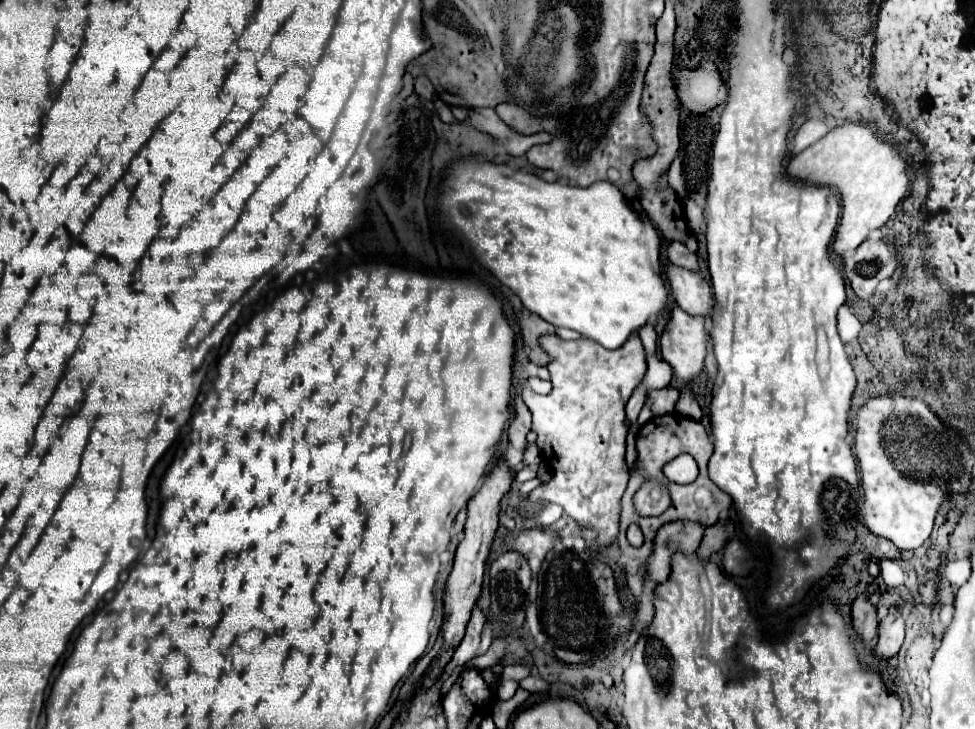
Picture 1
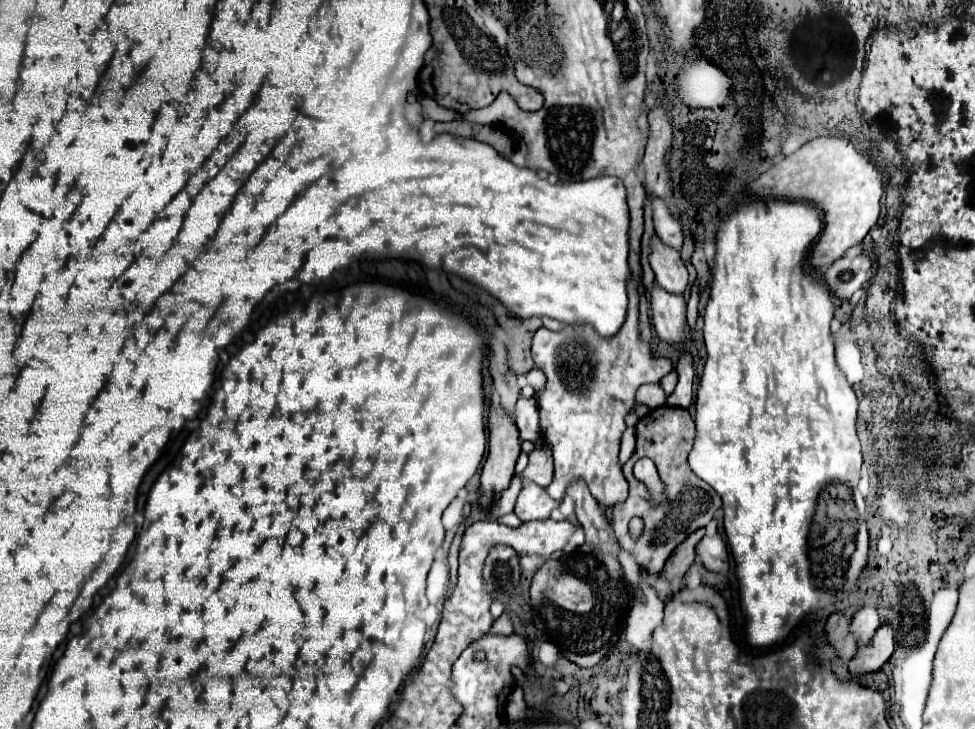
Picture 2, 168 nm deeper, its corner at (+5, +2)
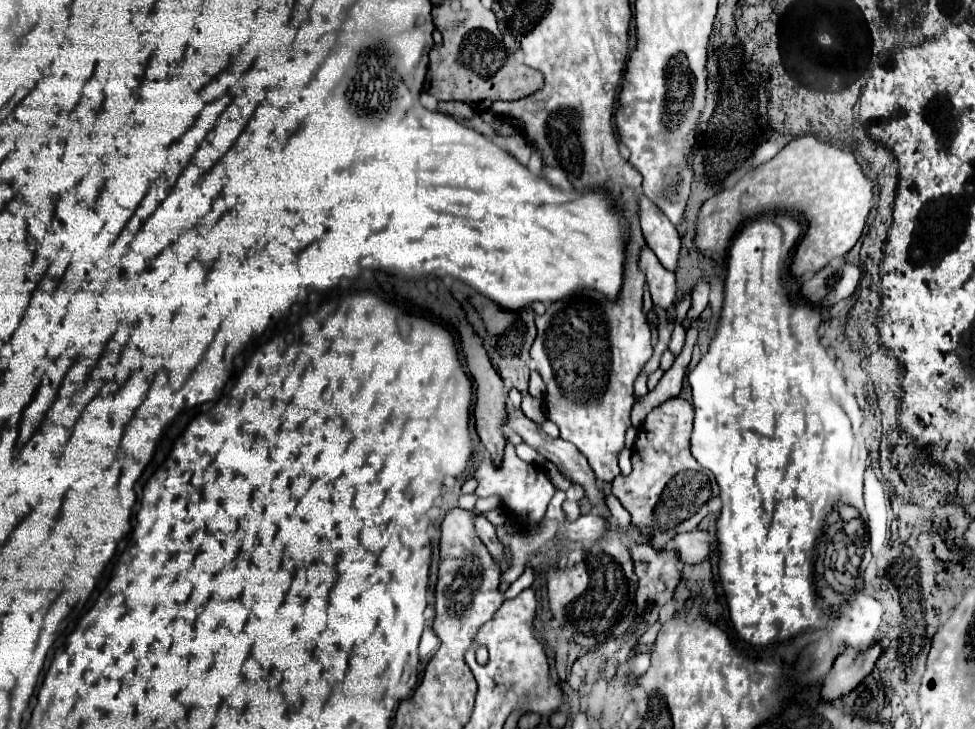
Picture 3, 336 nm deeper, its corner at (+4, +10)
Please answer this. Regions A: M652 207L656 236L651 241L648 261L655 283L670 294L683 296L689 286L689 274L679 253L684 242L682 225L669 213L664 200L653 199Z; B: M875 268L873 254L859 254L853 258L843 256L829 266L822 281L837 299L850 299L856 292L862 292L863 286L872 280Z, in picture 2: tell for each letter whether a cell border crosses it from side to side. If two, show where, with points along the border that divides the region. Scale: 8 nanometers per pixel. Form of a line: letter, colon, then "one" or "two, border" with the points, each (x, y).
A: two, border (656, 234), (663, 242), (678, 251)
B: one

